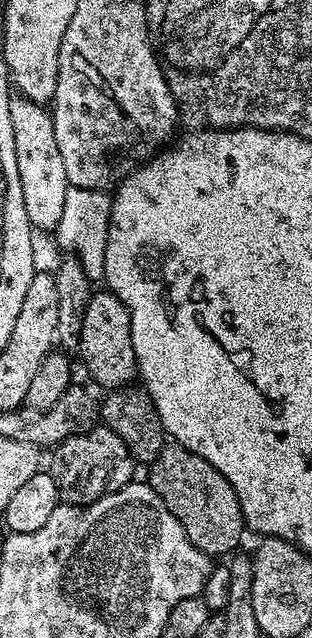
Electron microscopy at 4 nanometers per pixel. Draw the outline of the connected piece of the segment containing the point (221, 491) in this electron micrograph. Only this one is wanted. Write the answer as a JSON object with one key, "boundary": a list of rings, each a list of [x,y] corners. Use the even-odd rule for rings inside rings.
{"boundary":[[[169,442],[166,443],[164,449],[161,450],[156,461],[150,463],[149,475],[147,481],[156,492],[160,499],[167,504],[172,515],[183,525],[184,531],[187,532],[188,539],[204,554],[211,558],[216,556],[230,555],[240,546],[239,540],[246,531],[245,517],[242,515],[242,506],[239,504],[238,496],[234,492],[234,488],[221,472],[207,460],[203,460],[201,456],[196,456],[195,452],[185,449],[181,445]]]}

